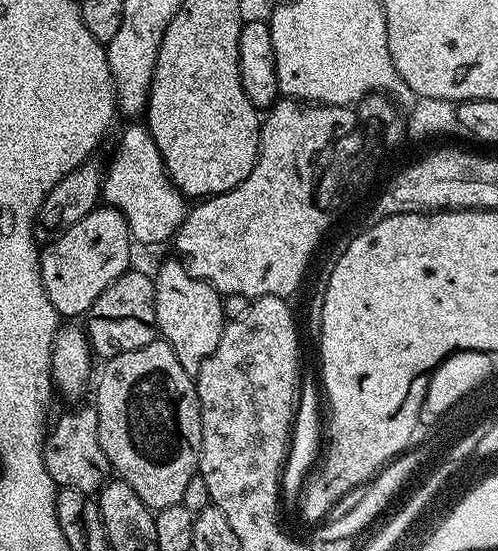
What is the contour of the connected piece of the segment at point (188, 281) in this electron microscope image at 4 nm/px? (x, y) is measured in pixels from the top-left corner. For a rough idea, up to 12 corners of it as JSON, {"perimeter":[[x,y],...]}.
{"perimeter":[[183,262],[154,270],[156,328],[195,375],[218,348],[224,303]]}

